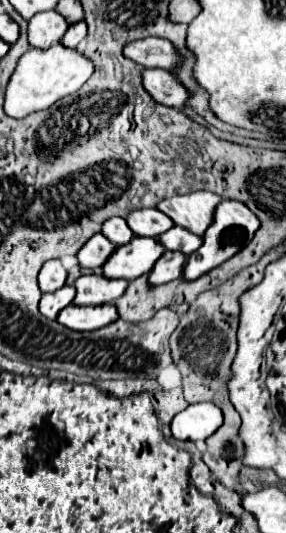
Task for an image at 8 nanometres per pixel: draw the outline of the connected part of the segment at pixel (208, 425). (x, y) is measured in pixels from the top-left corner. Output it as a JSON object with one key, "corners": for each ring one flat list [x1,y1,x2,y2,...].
{"corners":[[212,402,190,404,172,420,172,436,176,440,206,440,222,426,222,410]]}

